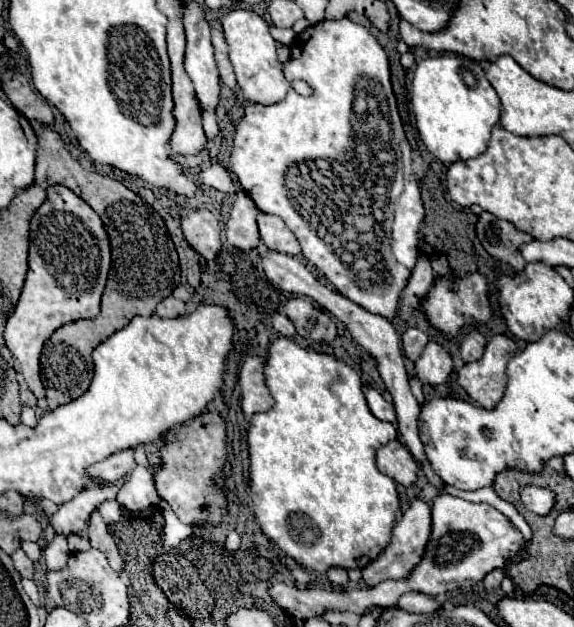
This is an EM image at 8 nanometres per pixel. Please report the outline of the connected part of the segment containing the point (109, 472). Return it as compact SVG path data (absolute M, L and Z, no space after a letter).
M126 449L122 453L110 455L106 461L100 461L98 465L92 465L90 467L90 475L102 477L104 481L110 481L110 483L118 483L126 475L130 475L134 471L134 467L136 467L134 451Z

